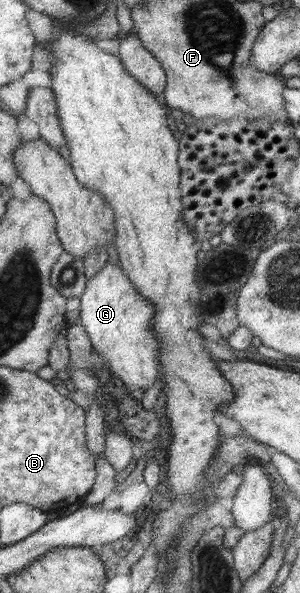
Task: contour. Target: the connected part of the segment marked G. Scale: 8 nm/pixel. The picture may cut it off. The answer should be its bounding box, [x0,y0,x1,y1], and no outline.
[79,262,160,396]

